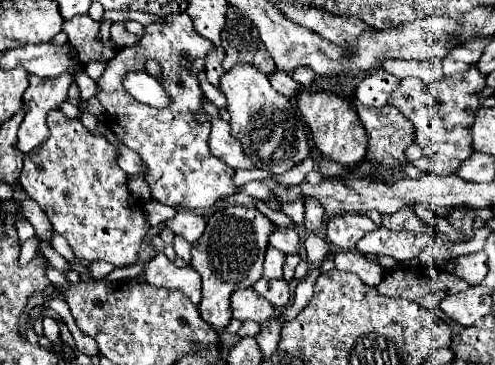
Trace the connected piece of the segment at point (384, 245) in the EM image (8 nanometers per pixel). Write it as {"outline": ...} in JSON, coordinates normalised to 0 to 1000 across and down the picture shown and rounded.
{"outline":[[[863,611],[855,638],[794,638],[794,627],[766,622],[754,638],[741,638],[721,666],[725,693],[766,693],[798,704],[802,715],[826,715],[846,704],[846,693],[879,660],[879,616]]]}

